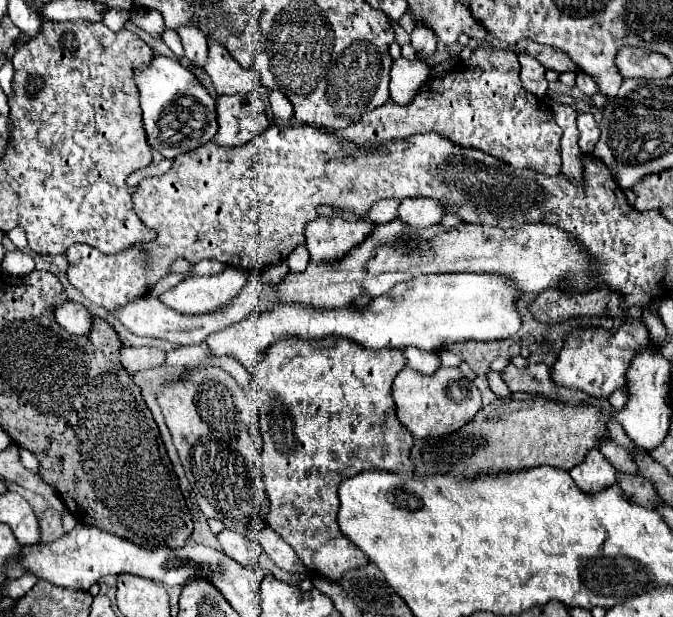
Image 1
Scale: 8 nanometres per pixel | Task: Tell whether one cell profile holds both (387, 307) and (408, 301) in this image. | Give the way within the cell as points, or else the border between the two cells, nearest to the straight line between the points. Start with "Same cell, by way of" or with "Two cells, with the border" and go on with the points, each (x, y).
Same cell, by way of (398, 309)

